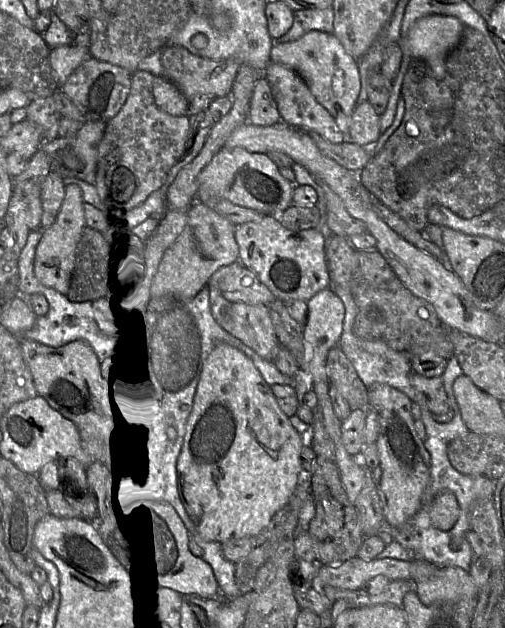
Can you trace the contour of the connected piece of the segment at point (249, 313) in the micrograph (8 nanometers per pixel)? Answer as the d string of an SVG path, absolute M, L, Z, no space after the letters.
M237 261L213 274L208 283L211 313L216 322L226 332L240 340L258 356L268 361L273 361L281 345L274 330L268 307L264 304L249 305L243 302L229 301L225 297L225 292L227 291L225 280L229 275L239 273L243 267L245 266L240 261Z

